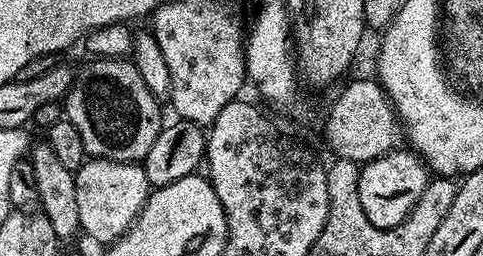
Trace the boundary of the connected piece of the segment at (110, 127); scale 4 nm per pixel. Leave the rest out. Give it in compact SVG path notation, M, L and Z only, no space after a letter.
M95 57L81 71L77 71L74 84L64 99L64 114L70 123L80 132L84 148L90 158L107 158L113 162L141 163L148 156L148 148L156 144L156 136L164 125L159 99L148 92L140 72L136 72L133 61L121 58Z

